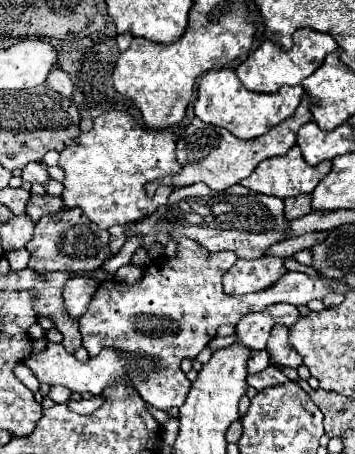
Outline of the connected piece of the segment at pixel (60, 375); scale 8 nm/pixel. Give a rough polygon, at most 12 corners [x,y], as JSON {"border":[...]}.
{"border":[[49,342],[25,366],[39,382],[101,396],[125,380],[127,360],[113,348],[83,364]]}

